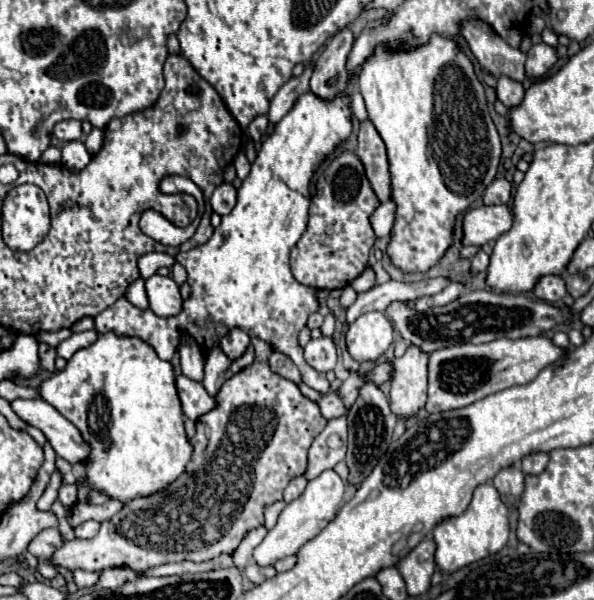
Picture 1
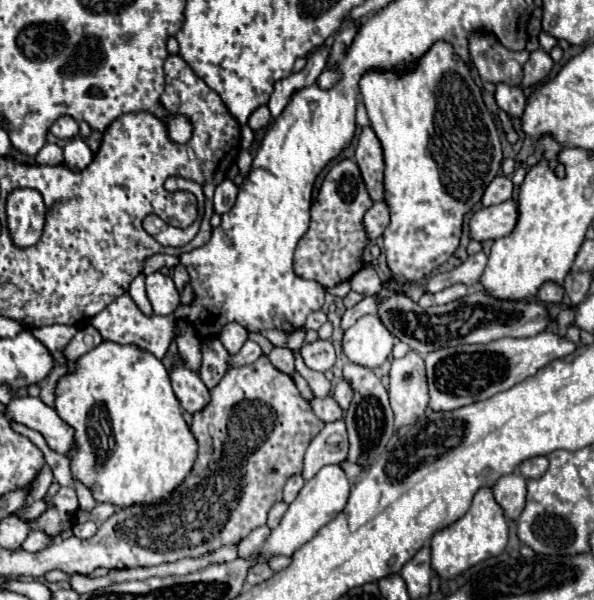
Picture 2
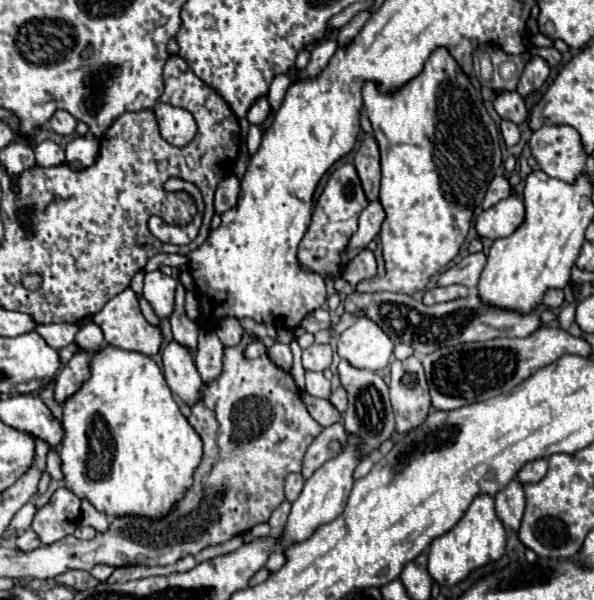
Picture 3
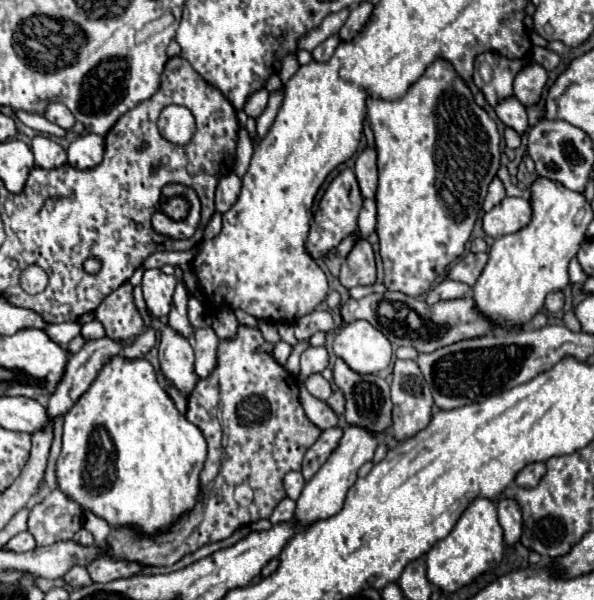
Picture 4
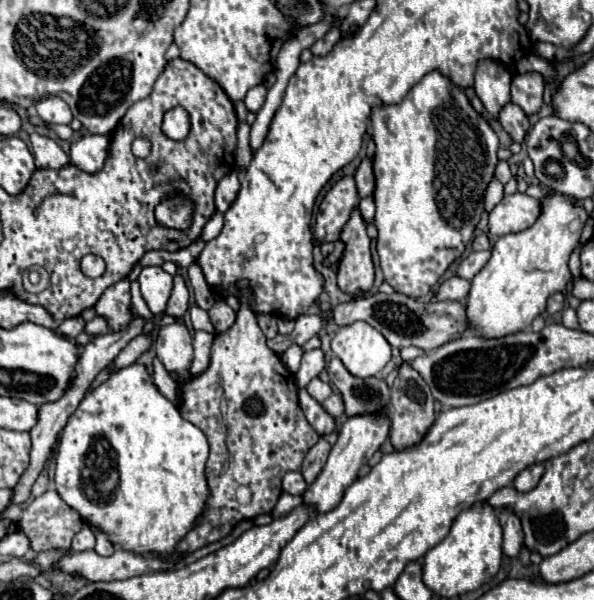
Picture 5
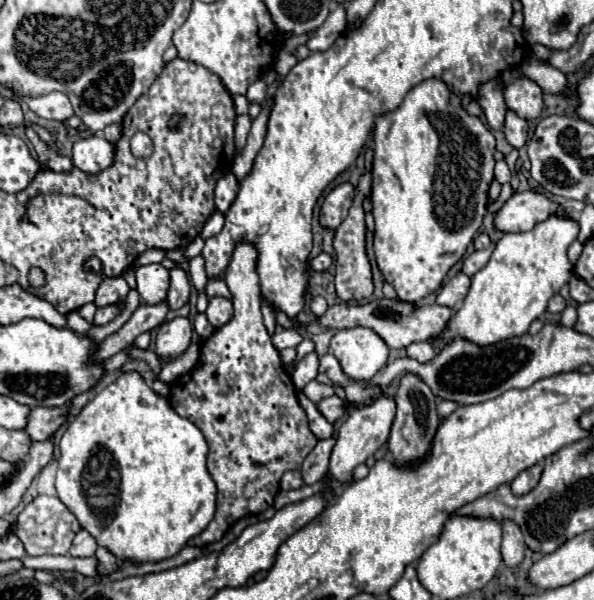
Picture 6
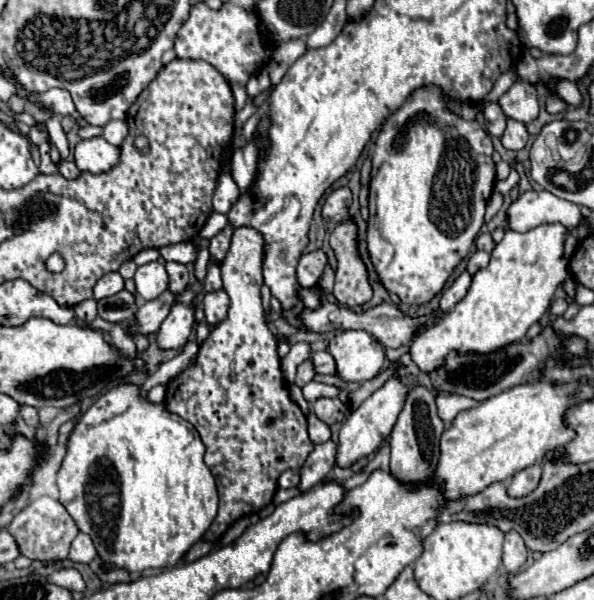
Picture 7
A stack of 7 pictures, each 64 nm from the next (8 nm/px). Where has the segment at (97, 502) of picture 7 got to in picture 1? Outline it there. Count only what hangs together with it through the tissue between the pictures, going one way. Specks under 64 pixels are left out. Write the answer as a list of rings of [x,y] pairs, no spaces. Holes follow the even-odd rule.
[[[116,332],[98,334],[96,342],[80,348],[66,362],[66,368],[60,374],[52,374],[50,378],[42,380],[40,396],[76,428],[80,428],[84,440],[88,440],[92,446],[90,462],[84,468],[86,476],[94,488],[102,490],[110,498],[126,502],[134,500],[136,496],[148,496],[164,490],[184,472],[192,456],[192,446],[184,432],[184,414],[176,392],[174,366],[160,360],[154,348],[142,338],[118,336]]]

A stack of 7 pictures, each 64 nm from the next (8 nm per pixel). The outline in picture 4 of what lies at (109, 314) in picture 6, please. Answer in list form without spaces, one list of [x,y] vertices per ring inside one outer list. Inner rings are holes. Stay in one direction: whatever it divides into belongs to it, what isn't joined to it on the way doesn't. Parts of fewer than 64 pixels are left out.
[[[100,322],[84,324],[80,336],[82,336],[86,342],[90,342],[90,340],[98,340],[98,338],[104,338],[104,326],[102,326]]]

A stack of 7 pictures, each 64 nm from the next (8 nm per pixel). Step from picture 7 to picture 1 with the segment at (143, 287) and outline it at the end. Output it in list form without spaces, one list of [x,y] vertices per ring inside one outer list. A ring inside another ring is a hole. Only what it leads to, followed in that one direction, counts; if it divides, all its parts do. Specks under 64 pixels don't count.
[[[158,276],[146,280],[146,292],[150,300],[150,310],[162,318],[170,318],[182,312],[182,296],[178,284],[170,276]]]

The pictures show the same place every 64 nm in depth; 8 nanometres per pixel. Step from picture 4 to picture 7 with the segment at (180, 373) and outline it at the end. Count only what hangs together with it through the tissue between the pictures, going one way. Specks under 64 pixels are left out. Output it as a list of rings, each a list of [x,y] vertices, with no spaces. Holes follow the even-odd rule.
[[[190,288],[188,292],[184,292],[184,296],[180,296],[180,300],[174,302],[168,318],[162,322],[156,334],[160,350],[178,350],[188,342],[194,324],[192,302],[194,302],[194,292]]]

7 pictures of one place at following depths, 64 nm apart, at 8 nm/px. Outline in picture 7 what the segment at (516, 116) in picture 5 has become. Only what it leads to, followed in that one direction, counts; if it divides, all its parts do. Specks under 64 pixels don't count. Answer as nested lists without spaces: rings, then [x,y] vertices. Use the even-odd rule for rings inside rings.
[[[508,118],[508,126],[504,130],[504,136],[502,136],[502,144],[504,148],[508,150],[522,150],[528,142],[528,130],[522,122],[518,120],[512,120]]]

